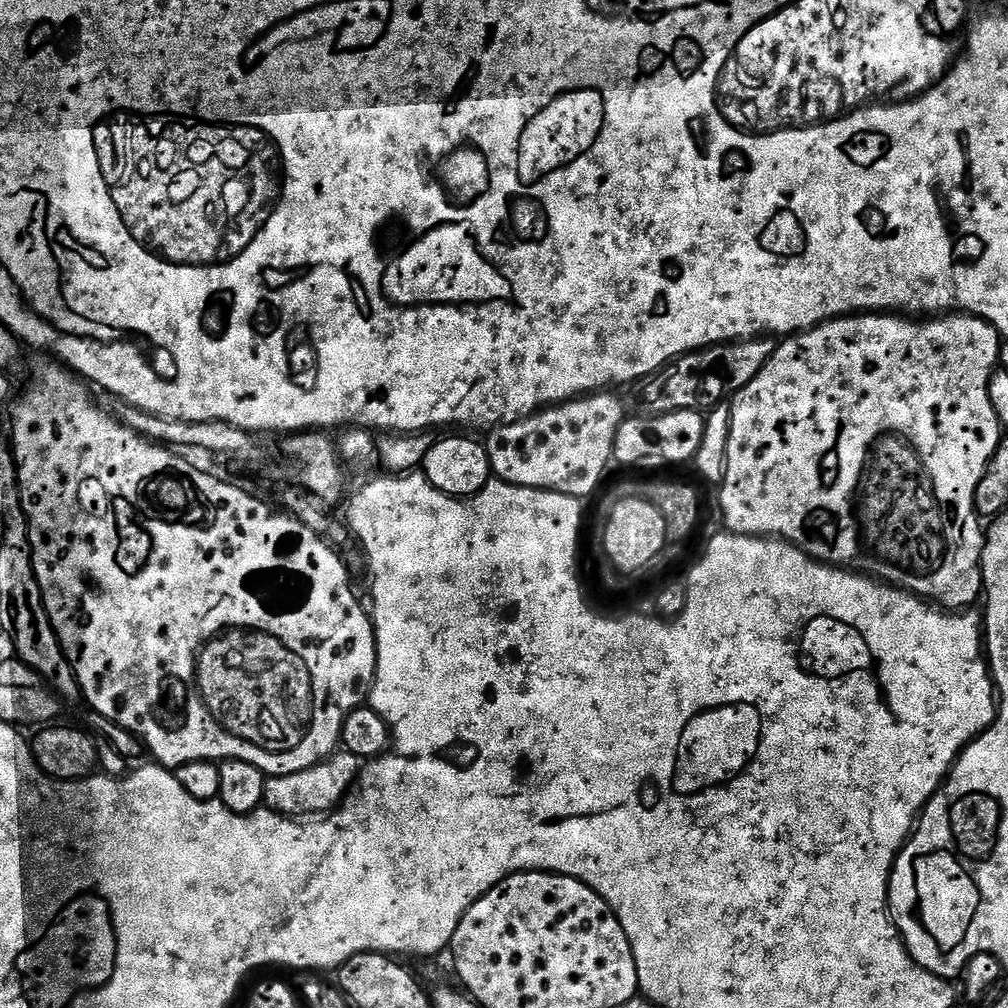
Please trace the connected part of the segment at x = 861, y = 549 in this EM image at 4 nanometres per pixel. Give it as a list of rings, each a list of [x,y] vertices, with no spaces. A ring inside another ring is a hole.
[[[853,314],[834,320],[828,320],[825,324],[820,324],[817,328],[811,328],[807,332],[801,332],[794,336],[789,336],[783,342],[775,345],[771,358],[762,366],[762,370],[746,385],[739,393],[730,400],[732,409],[732,425],[730,426],[730,438],[728,439],[728,461],[726,462],[726,474],[723,484],[719,485],[720,492],[720,512],[724,515],[723,527],[729,532],[735,532],[737,536],[759,536],[761,538],[775,538],[790,544],[795,544],[797,548],[812,559],[820,561],[821,564],[835,566],[840,570],[847,570],[855,574],[863,574],[869,578],[875,578],[889,586],[897,586],[904,589],[911,595],[923,598],[933,605],[944,610],[964,610],[967,604],[972,604],[976,599],[981,599],[984,591],[984,569],[982,561],[984,558],[984,541],[986,539],[986,528],[982,523],[982,517],[976,510],[976,491],[980,489],[992,459],[996,457],[996,451],[1000,448],[1002,439],[1002,425],[998,414],[994,414],[994,406],[990,402],[990,386],[992,376],[998,370],[1000,363],[1000,345],[1002,337],[996,331],[996,327],[986,320],[981,320],[979,316],[971,314],[944,314],[939,318],[928,318],[925,324],[915,324],[915,319],[905,318],[900,314]]]

